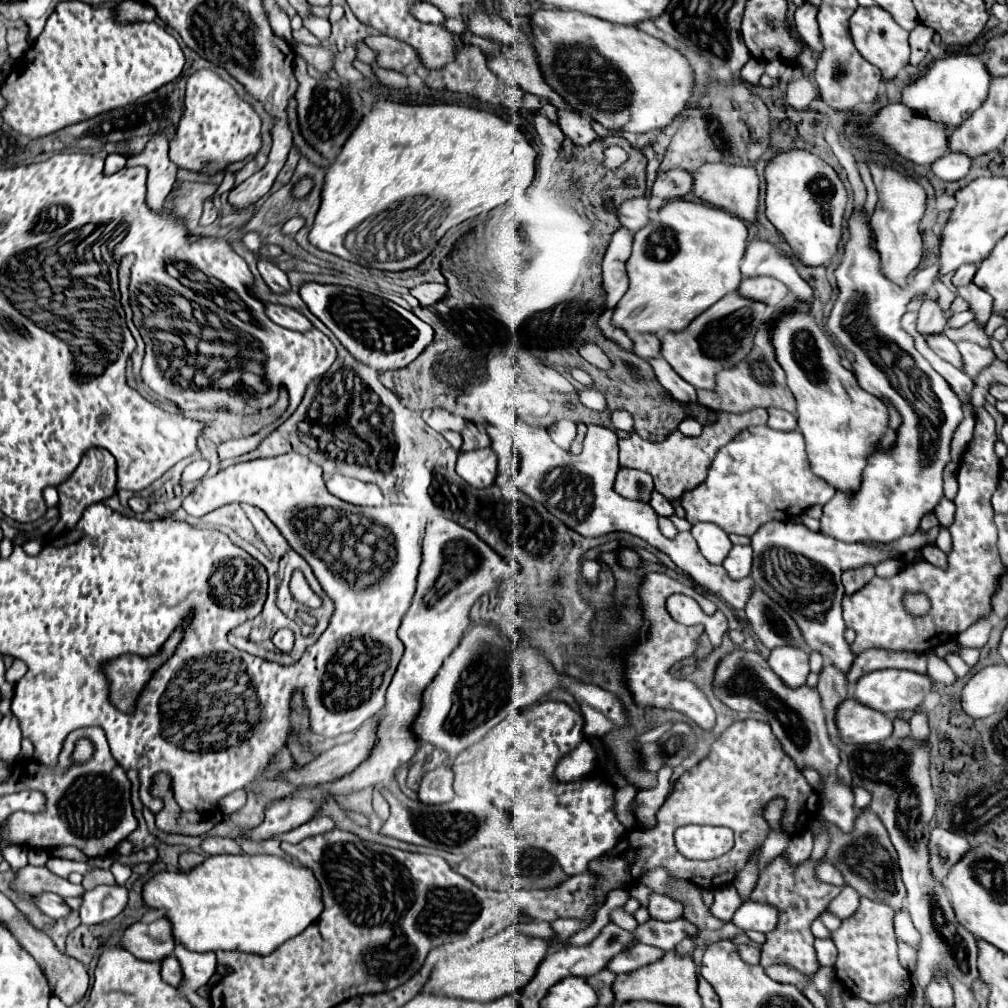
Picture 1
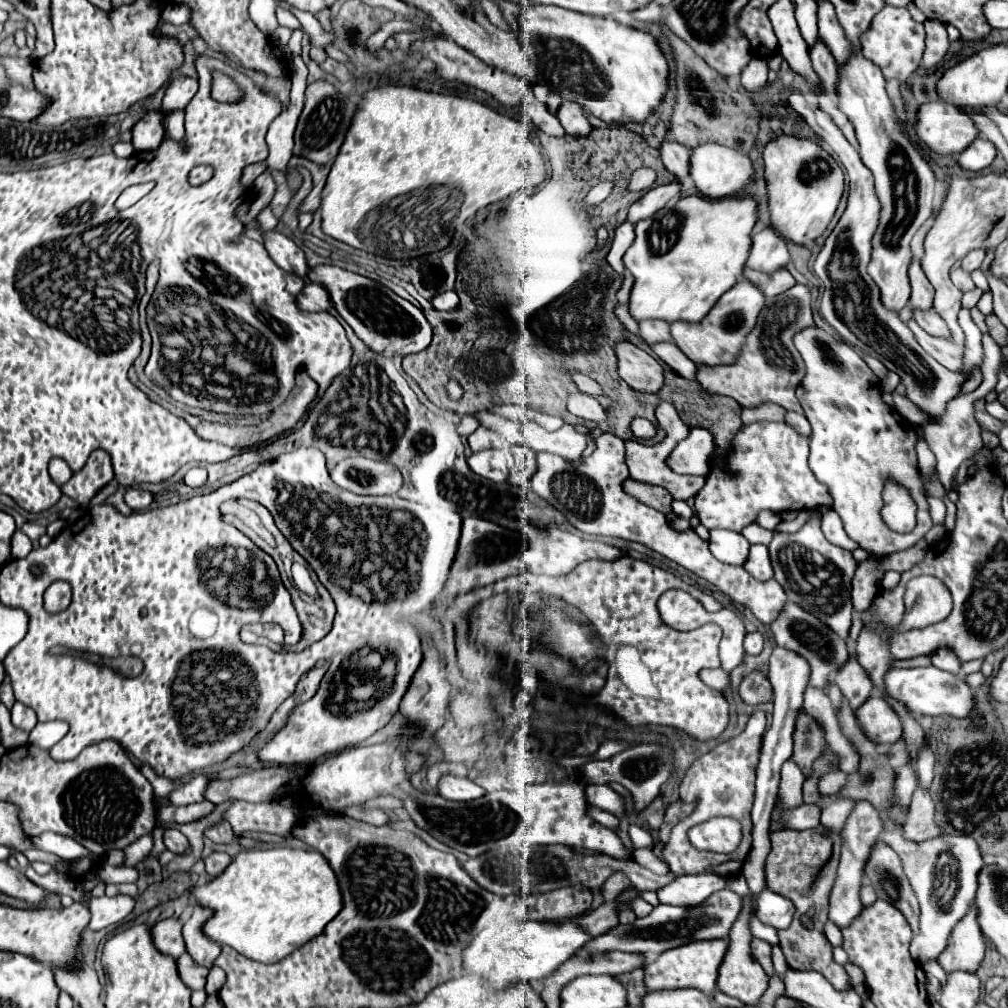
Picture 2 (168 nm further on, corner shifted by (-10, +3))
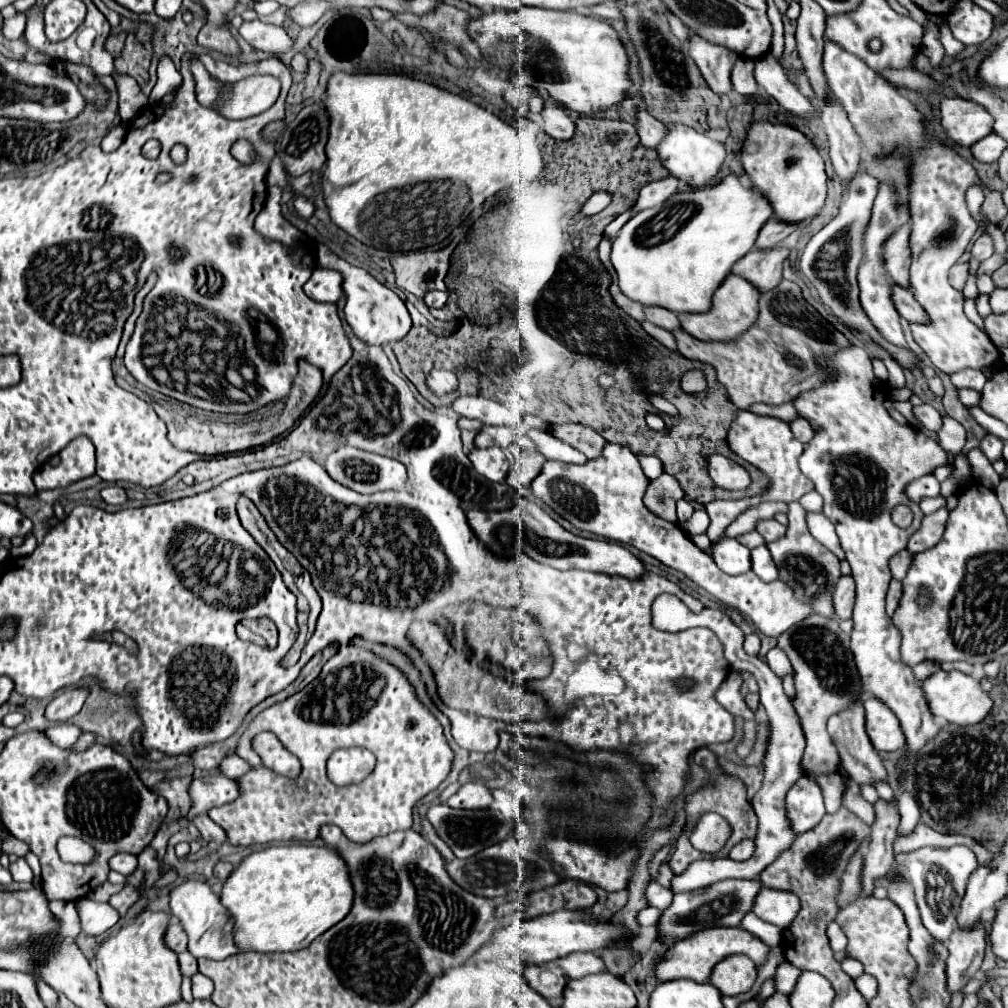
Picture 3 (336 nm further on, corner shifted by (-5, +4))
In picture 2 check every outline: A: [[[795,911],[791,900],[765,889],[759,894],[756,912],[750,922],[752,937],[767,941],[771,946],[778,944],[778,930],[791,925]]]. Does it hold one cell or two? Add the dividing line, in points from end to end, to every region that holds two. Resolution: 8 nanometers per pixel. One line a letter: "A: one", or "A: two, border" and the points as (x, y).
A: two, border (754, 916), (766, 924), (777, 930)

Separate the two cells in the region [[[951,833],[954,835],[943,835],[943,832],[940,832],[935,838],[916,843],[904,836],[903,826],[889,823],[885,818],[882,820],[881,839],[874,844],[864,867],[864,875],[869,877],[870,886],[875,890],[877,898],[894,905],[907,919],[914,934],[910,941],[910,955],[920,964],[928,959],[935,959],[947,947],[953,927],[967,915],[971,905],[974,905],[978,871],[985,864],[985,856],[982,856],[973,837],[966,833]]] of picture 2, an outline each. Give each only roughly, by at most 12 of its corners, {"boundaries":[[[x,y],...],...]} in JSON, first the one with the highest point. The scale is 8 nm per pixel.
{"boundaries":[[[882,820],[920,907],[910,955],[945,950],[974,905],[979,845],[940,832],[916,843]],[[874,844],[864,867],[877,898],[899,909],[913,934],[920,907],[899,855]]]}

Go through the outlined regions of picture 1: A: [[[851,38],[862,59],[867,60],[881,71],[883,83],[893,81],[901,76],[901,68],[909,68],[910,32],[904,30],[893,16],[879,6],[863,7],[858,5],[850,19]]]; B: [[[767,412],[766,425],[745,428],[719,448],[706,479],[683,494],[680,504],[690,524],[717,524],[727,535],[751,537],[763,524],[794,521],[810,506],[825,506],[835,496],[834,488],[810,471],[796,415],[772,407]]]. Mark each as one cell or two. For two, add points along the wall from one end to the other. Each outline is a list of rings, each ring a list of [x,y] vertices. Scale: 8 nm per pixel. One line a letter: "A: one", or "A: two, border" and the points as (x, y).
A: one
B: two, border (766, 425), (781, 431), (797, 430)

